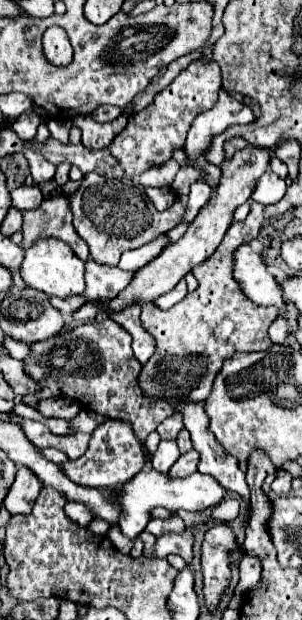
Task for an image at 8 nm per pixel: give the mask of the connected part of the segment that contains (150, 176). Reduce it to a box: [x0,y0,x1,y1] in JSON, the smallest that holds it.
[140,159,180,187]

